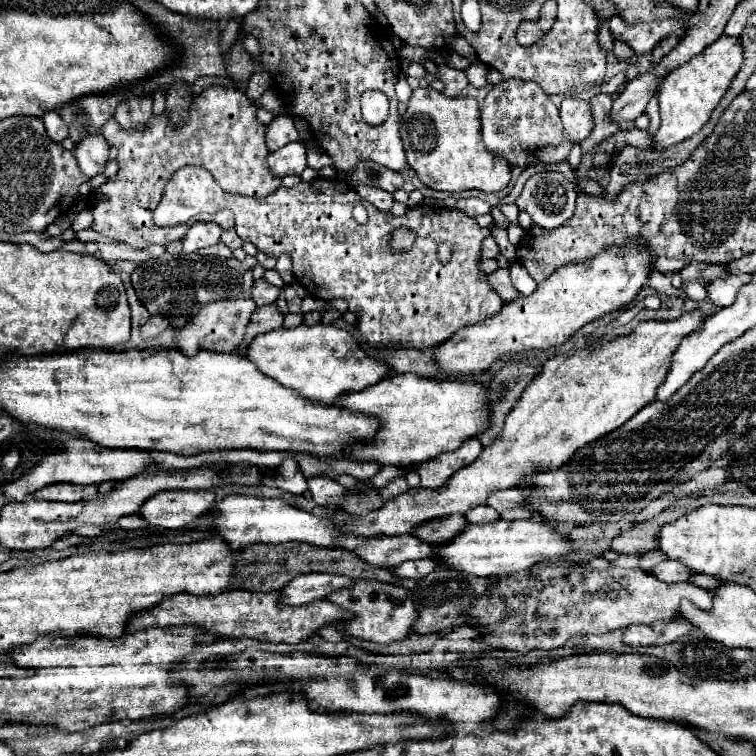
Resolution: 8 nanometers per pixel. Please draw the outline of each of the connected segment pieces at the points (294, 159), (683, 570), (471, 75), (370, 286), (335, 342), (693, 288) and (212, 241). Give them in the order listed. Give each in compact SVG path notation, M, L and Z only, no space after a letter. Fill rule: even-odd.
M298 141L288 143L286 147L280 147L278 151L268 153L266 161L270 171L278 177L300 175L306 169L306 147Z
M666 559L662 561L660 565L652 567L650 569L652 575L656 575L660 581L666 581L666 583L678 583L678 581L688 581L694 571L690 571L682 561L678 559Z
M474 61L474 63L466 69L466 75L468 75L470 85L472 85L472 87L486 87L486 85L488 85L488 79L486 79L488 69L490 69L488 65L484 65L484 63L480 63L480 61Z
M182 167L168 179L152 219L158 227L172 227L190 221L198 213L216 213L220 209L234 211L238 235L244 241L254 243L266 255L290 255L298 283L304 285L312 297L320 295L326 301L346 299L348 309L356 315L356 327L370 347L432 349L450 339L460 327L478 323L502 309L504 301L500 295L496 295L486 279L486 273L480 269L482 255L478 259L482 241L492 233L488 227L480 227L474 217L468 217L460 209L434 209L428 205L418 205L396 217L392 213L376 211L372 203L364 201L366 199L362 199L354 189L344 189L342 179L322 177L308 183L300 181L290 189L278 187L272 195L254 199L222 191L214 177L202 167ZM356 203L362 203L368 209L370 221L366 225L358 225L352 219L352 207ZM400 225L406 225L418 233L418 241L408 253L392 253L388 249L388 235ZM440 243L452 243L452 259L448 263L440 263L438 259Z
M298 325L294 329L280 327L264 335L256 335L248 345L246 357L258 365L258 369L276 379L282 387L300 393L300 397L314 403L334 405L334 399L342 393L362 391L380 379L388 377L390 369L370 359L356 343L356 339L334 325Z
M690 281L690 283L684 283L684 291L690 299L694 301L706 301L708 299L708 293L706 293L706 285L700 283L700 281Z
M204 221L192 223L186 237L182 239L184 253L194 253L198 249L216 245L220 241L220 235L222 235L222 227L218 223L204 223Z

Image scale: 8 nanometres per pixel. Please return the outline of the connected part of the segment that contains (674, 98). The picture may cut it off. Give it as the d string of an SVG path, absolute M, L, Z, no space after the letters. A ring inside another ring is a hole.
M722 35L712 45L708 45L700 55L694 55L688 63L672 71L660 87L660 129L654 137L654 149L676 145L694 133L698 133L710 119L712 111L720 103L722 95L730 87L730 81L742 65L742 47L738 37Z

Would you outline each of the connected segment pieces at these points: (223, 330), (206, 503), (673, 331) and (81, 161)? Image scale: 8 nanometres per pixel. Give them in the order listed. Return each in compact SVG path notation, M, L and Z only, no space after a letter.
M230 297L216 303L208 303L198 311L198 315L190 323L186 323L182 331L176 331L176 347L186 355L196 355L202 349L218 353L234 353L246 335L246 327L254 311L256 303L250 297Z
M160 491L144 503L140 515L152 527L180 529L210 511L214 501L212 491Z
M700 311L686 313L676 321L646 321L632 333L616 337L614 341L596 343L588 351L574 349L548 359L542 365L540 375L526 387L506 415L504 429L494 443L484 447L474 463L456 471L450 477L450 483L438 489L412 488L362 517L338 511L330 521L340 533L352 533L364 539L376 535L406 535L426 521L456 513L464 515L486 503L488 495L520 487L536 473L562 469L580 447L608 435L644 405L654 401L656 387L668 371L672 351L676 351L680 339L698 329L702 321L704 315Z
M86 135L74 145L74 157L86 177L102 173L108 161L108 143L102 135Z

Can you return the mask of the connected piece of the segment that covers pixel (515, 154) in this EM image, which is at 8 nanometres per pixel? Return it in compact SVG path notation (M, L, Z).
M506 79L494 85L480 107L482 117L482 141L486 149L498 157L504 157L512 167L526 169L530 165L548 165L566 161L574 143L566 139L560 123L558 107L534 81Z

